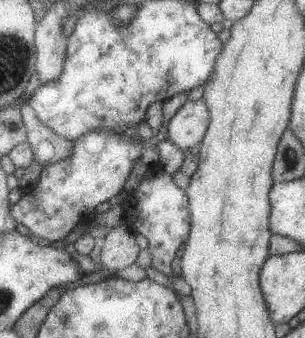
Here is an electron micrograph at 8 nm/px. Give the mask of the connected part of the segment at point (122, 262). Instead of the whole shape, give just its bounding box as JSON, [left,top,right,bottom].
[99,223,141,274]

